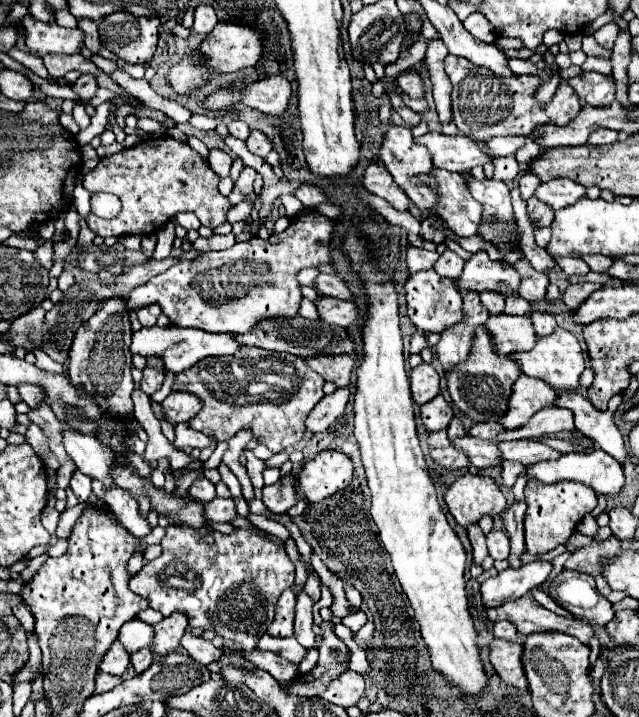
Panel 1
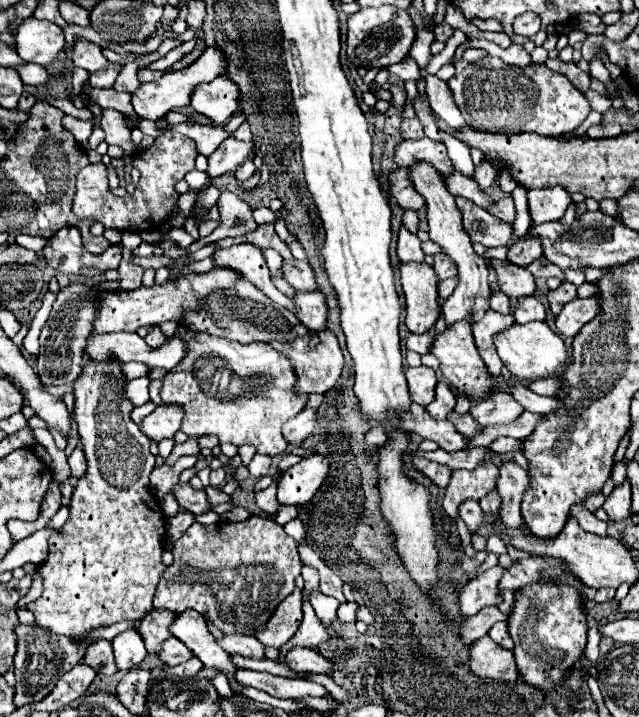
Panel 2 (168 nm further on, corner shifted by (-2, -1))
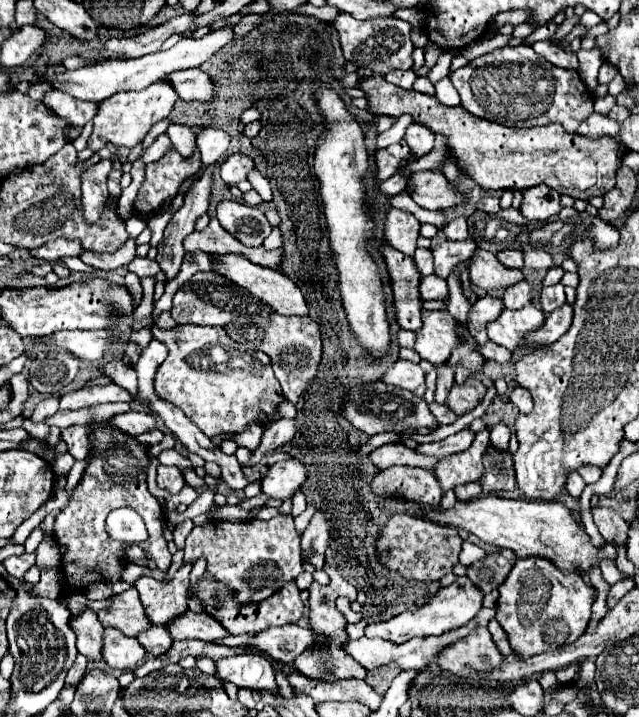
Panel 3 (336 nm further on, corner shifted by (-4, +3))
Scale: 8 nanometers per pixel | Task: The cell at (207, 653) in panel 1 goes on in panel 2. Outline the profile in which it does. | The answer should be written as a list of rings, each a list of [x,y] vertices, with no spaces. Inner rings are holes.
[[[168,637],[168,641],[164,641],[158,653],[158,659],[166,665],[180,665],[192,657],[192,651],[182,641],[176,641],[176,637]]]

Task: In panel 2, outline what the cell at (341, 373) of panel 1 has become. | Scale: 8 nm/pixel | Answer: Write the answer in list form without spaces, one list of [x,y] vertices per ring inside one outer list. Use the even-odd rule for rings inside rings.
[[[328,329],[324,331],[312,331],[318,337],[318,345],[310,345],[306,337],[296,337],[290,343],[276,343],[270,341],[272,347],[276,347],[280,353],[284,353],[288,357],[288,361],[292,363],[292,369],[296,373],[296,395],[312,395],[312,393],[326,393],[328,389],[332,389],[336,385],[336,381],[340,379],[342,373],[342,365],[344,365],[344,357],[342,351],[338,347],[338,339],[334,337],[334,333],[330,333]]]

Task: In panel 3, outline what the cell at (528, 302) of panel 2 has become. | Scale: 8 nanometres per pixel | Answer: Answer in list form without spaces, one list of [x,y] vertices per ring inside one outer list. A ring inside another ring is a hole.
[[[522,281],[522,285],[514,285],[514,289],[504,291],[504,305],[508,309],[520,309],[528,303],[532,303],[532,293],[526,281]]]

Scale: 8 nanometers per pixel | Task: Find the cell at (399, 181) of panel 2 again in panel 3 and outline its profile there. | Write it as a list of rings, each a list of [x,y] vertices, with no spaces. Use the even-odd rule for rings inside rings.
[[[436,171],[412,173],[408,177],[406,193],[424,209],[446,209],[464,199],[458,191],[454,191],[452,183]]]

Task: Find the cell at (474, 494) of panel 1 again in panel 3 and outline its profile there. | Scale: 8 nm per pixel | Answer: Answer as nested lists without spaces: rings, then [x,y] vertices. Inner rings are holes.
[[[484,429],[484,431],[476,433],[476,439],[472,441],[470,449],[458,453],[458,455],[452,455],[450,461],[442,461],[442,465],[436,465],[434,473],[436,473],[444,493],[448,489],[454,489],[456,485],[480,481],[480,477],[484,473],[482,457],[488,449],[488,443],[490,443],[490,431]]]

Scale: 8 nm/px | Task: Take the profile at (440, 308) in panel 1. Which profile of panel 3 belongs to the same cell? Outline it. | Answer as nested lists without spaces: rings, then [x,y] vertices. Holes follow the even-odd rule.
[[[384,245],[384,259],[388,263],[388,273],[394,289],[394,307],[398,325],[402,329],[418,331],[422,327],[422,297],[420,297],[420,271],[412,257],[400,253],[398,249]]]

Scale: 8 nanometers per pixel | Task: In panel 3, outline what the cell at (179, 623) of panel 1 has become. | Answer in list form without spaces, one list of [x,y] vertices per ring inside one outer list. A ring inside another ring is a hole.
[[[130,587],[128,591],[116,595],[110,609],[98,613],[98,619],[104,627],[120,629],[128,637],[136,637],[138,633],[152,627],[150,619],[144,613],[136,587]]]

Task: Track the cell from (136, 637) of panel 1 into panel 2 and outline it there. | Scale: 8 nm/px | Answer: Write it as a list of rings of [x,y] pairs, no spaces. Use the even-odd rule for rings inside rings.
[[[128,629],[128,631],[120,633],[112,641],[112,645],[114,645],[116,665],[118,665],[120,671],[130,671],[130,669],[138,667],[144,661],[144,657],[148,655],[142,637],[134,629]]]

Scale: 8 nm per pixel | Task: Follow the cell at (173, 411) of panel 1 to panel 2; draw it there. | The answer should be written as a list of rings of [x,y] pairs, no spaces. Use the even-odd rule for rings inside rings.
[[[158,405],[144,421],[140,423],[140,431],[156,443],[160,443],[166,437],[174,437],[174,433],[180,429],[184,413],[178,405]]]

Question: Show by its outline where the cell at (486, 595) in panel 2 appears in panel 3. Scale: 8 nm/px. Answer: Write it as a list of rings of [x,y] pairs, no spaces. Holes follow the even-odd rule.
[[[458,577],[452,585],[442,587],[440,593],[434,595],[422,609],[412,611],[412,613],[410,611],[400,613],[398,617],[392,617],[390,621],[384,621],[384,623],[368,625],[366,637],[382,637],[382,639],[390,639],[396,643],[404,643],[404,641],[410,641],[412,637],[442,635],[444,631],[452,631],[452,629],[458,629],[458,627],[470,623],[482,609],[482,597],[484,595],[476,583],[472,583],[468,577]]]

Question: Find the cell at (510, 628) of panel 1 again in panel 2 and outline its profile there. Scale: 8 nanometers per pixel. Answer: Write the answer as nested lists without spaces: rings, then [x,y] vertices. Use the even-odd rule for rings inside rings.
[[[496,623],[496,625],[488,631],[488,635],[490,635],[500,647],[504,647],[504,649],[512,649],[512,647],[514,647],[514,643],[512,643],[512,639],[510,639],[510,635],[508,635],[506,623]]]

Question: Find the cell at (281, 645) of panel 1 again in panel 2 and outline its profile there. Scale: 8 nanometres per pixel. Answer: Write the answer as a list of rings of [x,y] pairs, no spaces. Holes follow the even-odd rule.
[[[294,647],[286,655],[286,663],[292,671],[304,671],[304,673],[320,673],[320,675],[330,675],[334,663],[326,657],[322,657],[316,651],[304,649],[304,647]]]

